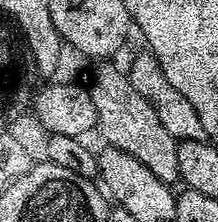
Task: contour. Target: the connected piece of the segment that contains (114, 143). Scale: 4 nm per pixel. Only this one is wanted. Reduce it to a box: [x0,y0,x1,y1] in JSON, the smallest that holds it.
[90,64,180,184]

